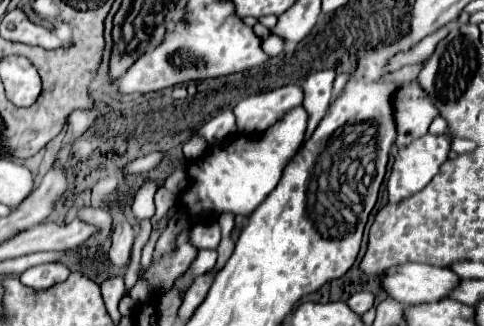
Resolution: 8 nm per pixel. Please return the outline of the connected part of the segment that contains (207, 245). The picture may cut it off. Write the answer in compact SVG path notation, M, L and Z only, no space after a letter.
M216 221L196 223L190 229L190 243L196 249L216 249L220 243L220 225Z

